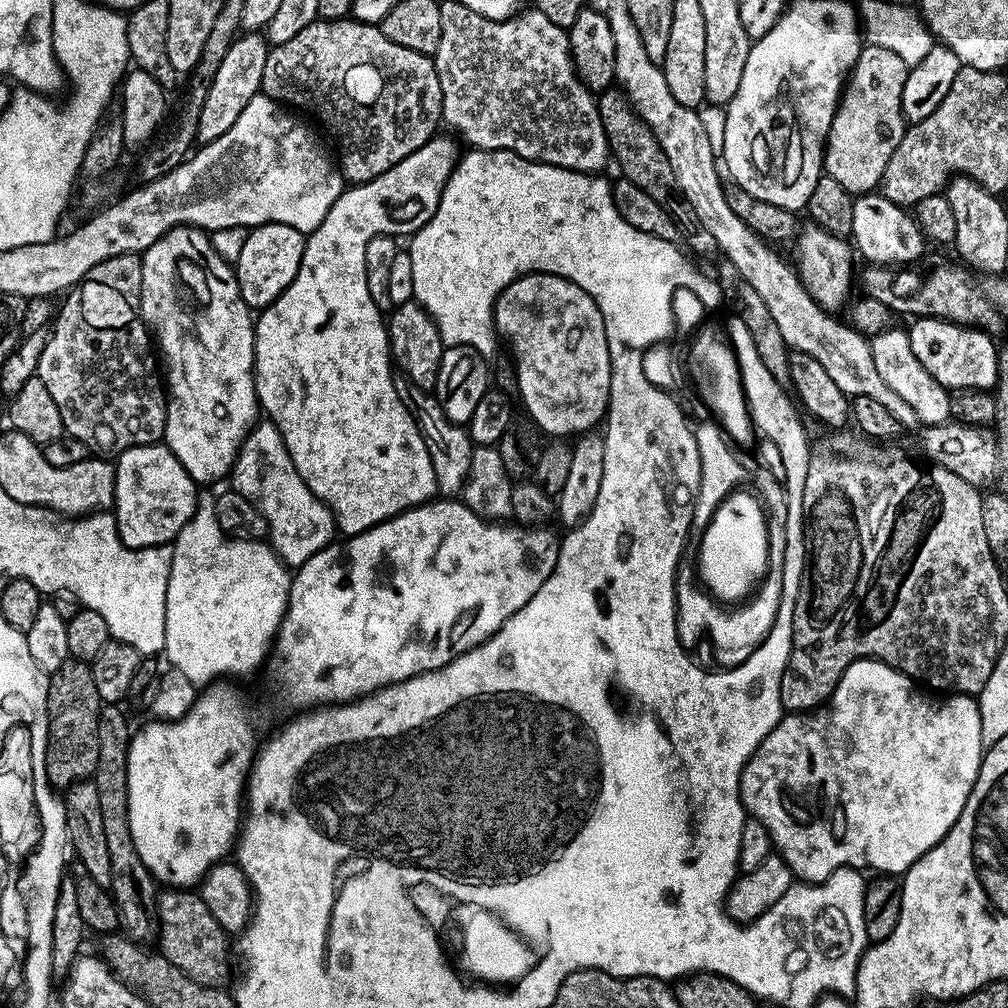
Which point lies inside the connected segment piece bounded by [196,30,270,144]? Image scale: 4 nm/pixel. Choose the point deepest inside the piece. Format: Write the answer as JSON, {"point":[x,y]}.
{"point":[238,79]}

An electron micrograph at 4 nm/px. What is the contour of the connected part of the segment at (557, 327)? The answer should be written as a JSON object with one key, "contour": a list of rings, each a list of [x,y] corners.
{"contour":[[[529,272],[526,276],[519,276],[496,300],[496,331],[501,337],[504,336],[512,343],[512,356],[516,359],[514,363],[514,386],[520,390],[520,396],[524,399],[524,404],[528,407],[528,412],[532,415],[531,423],[541,428],[544,432],[549,432],[552,438],[572,438],[577,434],[591,432],[597,427],[596,423],[603,421],[608,415],[608,399],[610,398],[610,350],[606,342],[606,326],[602,322],[602,314],[590,294],[582,290],[574,282],[570,282],[561,276],[551,276],[548,272]]]}

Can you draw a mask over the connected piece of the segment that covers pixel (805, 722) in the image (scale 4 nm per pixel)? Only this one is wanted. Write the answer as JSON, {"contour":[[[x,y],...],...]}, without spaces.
{"contour":[[[855,660],[842,674],[838,686],[832,692],[832,699],[827,706],[821,706],[811,714],[794,712],[781,715],[780,720],[766,734],[766,738],[754,750],[754,754],[746,762],[740,779],[740,800],[744,811],[751,819],[762,822],[772,839],[772,847],[790,866],[793,877],[800,882],[819,882],[825,880],[831,872],[839,868],[864,867],[873,868],[876,874],[903,874],[909,866],[922,854],[931,850],[940,839],[954,826],[958,814],[962,814],[962,806],[966,806],[966,798],[970,798],[970,790],[980,773],[980,762],[986,751],[982,742],[982,718],[979,703],[971,696],[959,694],[940,698],[935,704],[927,691],[918,687],[917,681],[883,664],[880,660]]]}

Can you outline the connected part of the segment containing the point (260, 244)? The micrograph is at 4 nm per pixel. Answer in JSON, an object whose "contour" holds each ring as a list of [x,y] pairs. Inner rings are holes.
{"contour":[[[259,224],[248,232],[246,242],[242,242],[242,254],[234,262],[236,281],[240,296],[253,310],[263,310],[270,306],[294,282],[298,266],[302,266],[305,233],[285,224]]]}

